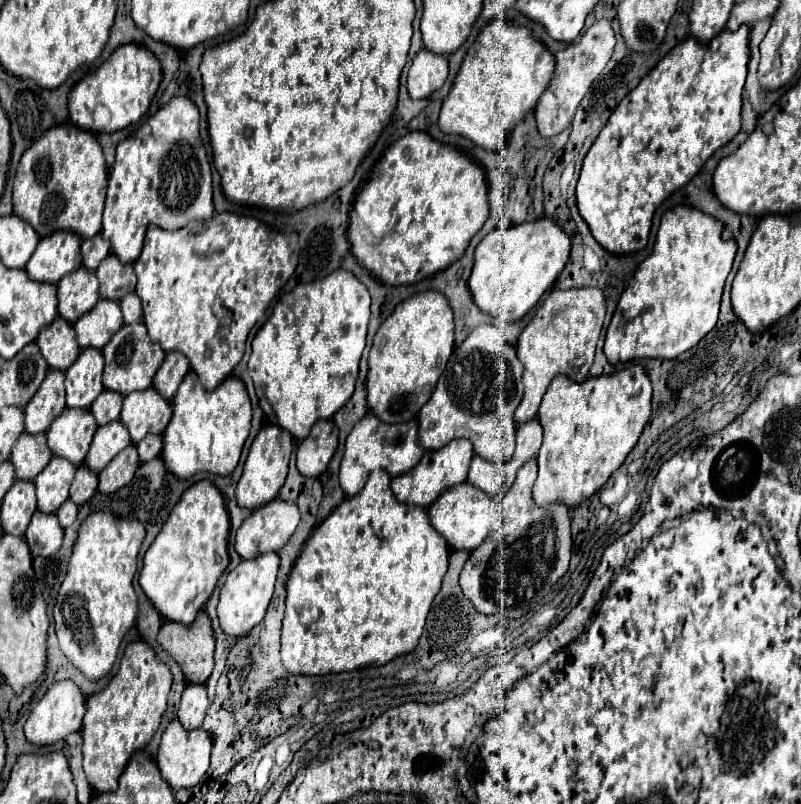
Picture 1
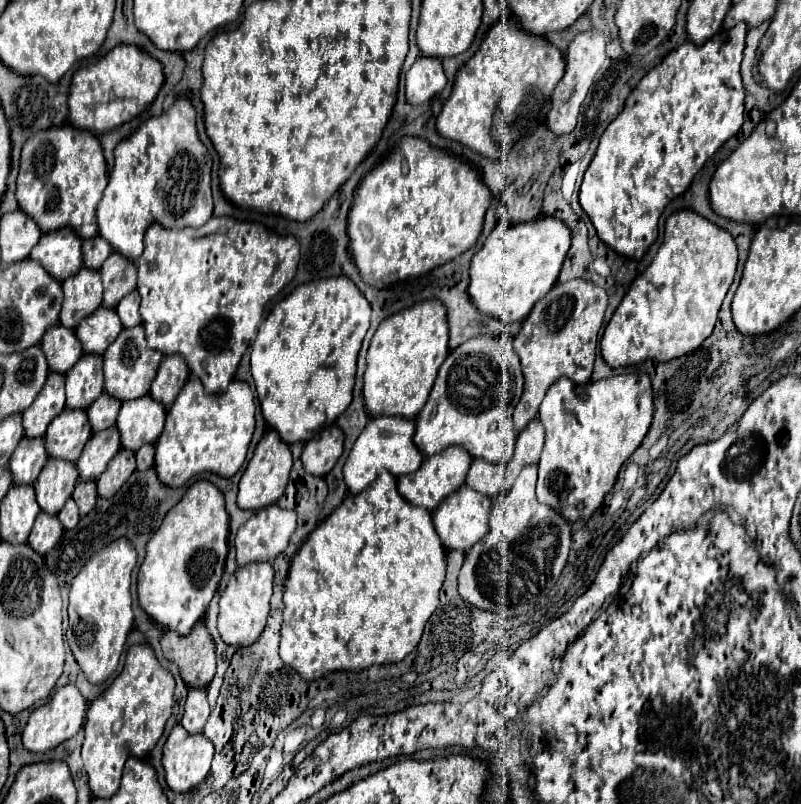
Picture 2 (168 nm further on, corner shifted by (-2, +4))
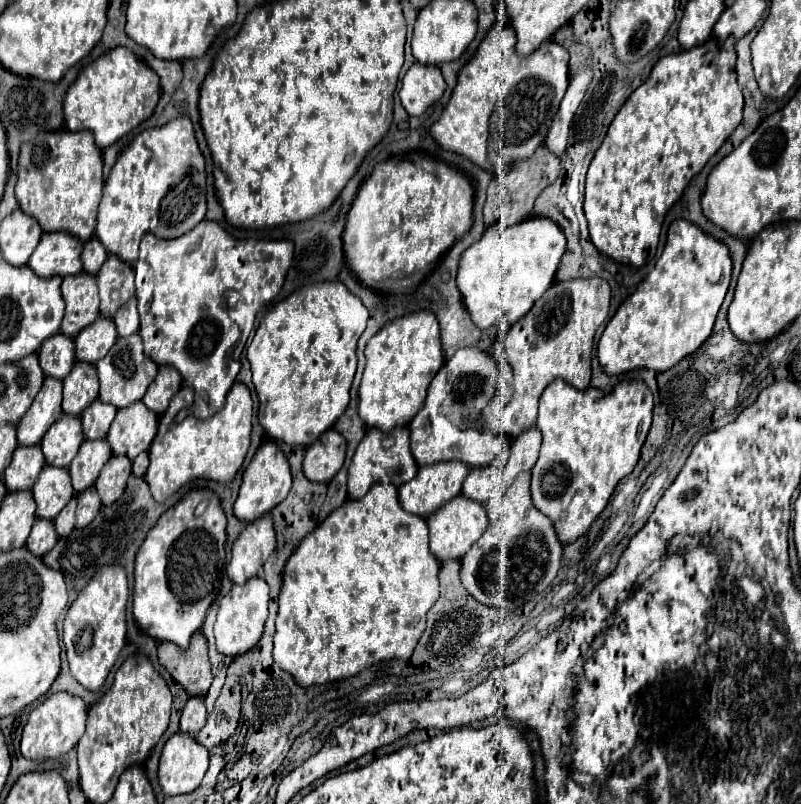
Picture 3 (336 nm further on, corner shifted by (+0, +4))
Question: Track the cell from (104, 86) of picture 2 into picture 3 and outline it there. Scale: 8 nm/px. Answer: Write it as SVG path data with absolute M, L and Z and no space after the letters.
M118 46L88 64L64 98L64 122L72 132L90 130L98 148L106 148L150 118L160 98L158 76L128 48Z

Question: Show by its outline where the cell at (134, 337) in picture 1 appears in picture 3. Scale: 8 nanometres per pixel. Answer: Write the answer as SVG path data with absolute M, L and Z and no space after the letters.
M132 334L126 338L118 338L110 352L96 362L98 378L100 378L100 400L110 402L116 408L126 408L134 400L142 400L146 388L158 374L158 366L144 354L144 342L140 334Z

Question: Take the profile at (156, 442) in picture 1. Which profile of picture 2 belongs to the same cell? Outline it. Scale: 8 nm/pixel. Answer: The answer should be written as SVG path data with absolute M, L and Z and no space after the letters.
M144 444L138 452L136 452L136 470L148 470L154 466L154 446L152 444Z

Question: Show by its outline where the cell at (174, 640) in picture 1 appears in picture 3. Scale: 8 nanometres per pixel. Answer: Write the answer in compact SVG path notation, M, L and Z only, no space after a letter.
M194 632L186 650L174 642L160 642L158 660L188 692L188 696L204 696L208 692L212 684L212 672L208 660L208 642L202 632Z

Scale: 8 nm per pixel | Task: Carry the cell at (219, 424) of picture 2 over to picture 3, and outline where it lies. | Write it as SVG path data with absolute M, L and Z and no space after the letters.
M234 382L226 396L226 404L212 418L198 420L192 414L186 414L182 422L176 422L176 416L182 410L188 410L192 402L194 390L190 386L182 386L172 398L170 408L160 416L158 434L148 450L150 466L144 478L152 490L154 500L158 502L164 502L194 478L230 482L246 458L252 430L252 396L248 386L242 382Z

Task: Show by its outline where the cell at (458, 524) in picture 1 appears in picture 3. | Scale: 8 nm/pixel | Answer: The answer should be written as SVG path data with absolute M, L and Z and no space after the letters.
M460 494L448 504L444 504L442 508L438 508L434 514L430 514L426 522L430 528L430 550L434 552L434 556L440 562L450 558L460 560L488 527L488 513L484 504L474 502Z

